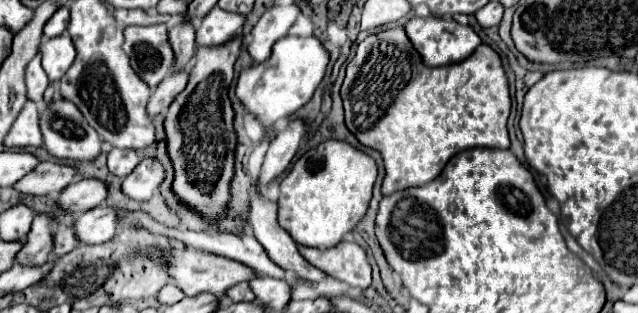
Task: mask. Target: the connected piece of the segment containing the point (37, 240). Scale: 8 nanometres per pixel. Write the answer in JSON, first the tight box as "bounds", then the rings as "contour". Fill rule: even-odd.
{"bounds":[16,214,52,266],"contour":[[[38,214],[32,222],[32,228],[16,254],[16,262],[22,266],[42,266],[50,260],[52,252],[52,218]]]}

